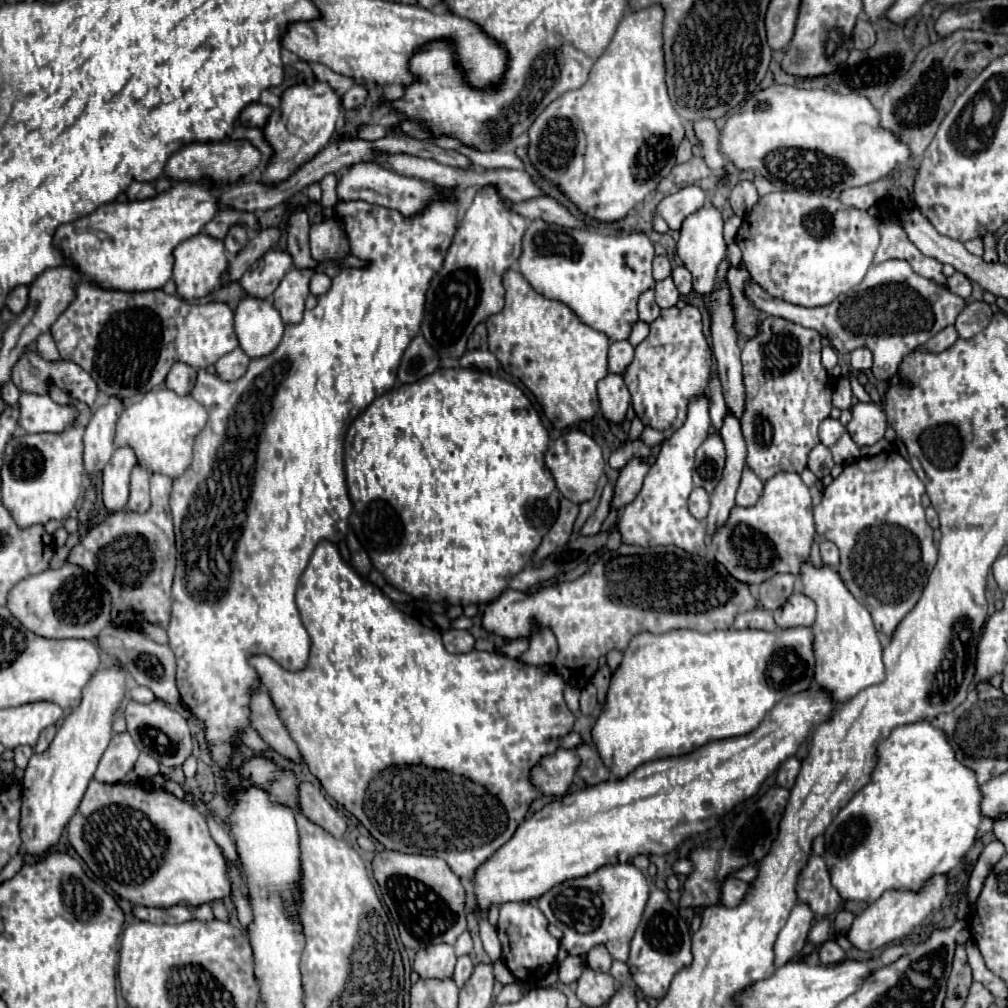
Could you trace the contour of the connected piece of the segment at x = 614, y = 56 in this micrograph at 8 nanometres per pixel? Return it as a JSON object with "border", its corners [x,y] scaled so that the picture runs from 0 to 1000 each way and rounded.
{"border":[[[655,4],[623,12],[615,20],[605,46],[587,65],[583,81],[550,99],[524,129],[524,155],[534,171],[554,183],[577,212],[593,220],[611,220],[619,216],[671,163],[671,147],[679,137],[679,127],[661,91],[657,22],[659,10]]]}

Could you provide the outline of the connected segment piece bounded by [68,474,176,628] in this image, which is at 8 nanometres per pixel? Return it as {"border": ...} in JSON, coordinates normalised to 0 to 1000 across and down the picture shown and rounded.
{"border":[[[149,470],[149,494],[151,502],[147,508],[137,510],[137,508],[115,508],[107,512],[103,518],[93,522],[85,534],[79,536],[79,540],[69,548],[67,558],[81,562],[89,569],[97,573],[97,577],[109,587],[111,591],[111,613],[115,619],[131,621],[133,619],[133,609],[131,605],[137,605],[143,615],[165,623],[169,617],[169,601],[171,601],[171,571],[173,571],[173,562],[175,562],[175,544],[173,544],[173,524],[171,524],[171,510],[169,510],[169,486],[171,486],[171,474],[163,470]]]}

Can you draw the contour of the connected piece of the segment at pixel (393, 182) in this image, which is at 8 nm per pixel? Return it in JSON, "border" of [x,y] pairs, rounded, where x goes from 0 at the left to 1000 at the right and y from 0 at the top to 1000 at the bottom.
{"border":[[[355,161],[355,163],[349,163],[347,169],[343,173],[337,175],[335,179],[335,185],[333,185],[333,192],[335,192],[335,198],[363,198],[367,202],[377,202],[377,204],[383,204],[383,206],[391,206],[399,212],[413,212],[417,210],[427,198],[438,194],[435,187],[427,185],[425,181],[419,181],[415,177],[401,177],[401,175],[395,175],[393,171],[385,169],[385,165],[377,163],[377,161]]]}

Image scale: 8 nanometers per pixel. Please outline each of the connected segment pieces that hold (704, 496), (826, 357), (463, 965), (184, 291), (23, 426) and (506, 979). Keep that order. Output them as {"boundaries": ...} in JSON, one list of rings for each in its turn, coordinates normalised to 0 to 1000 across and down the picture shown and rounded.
{"boundaries":[[[[688,484],[685,488],[685,494],[683,494],[683,504],[685,504],[685,510],[692,516],[698,516],[702,506],[704,506],[704,490],[698,488],[698,484]]],[[[819,343],[815,347],[815,361],[819,367],[825,367],[831,361],[831,349],[825,343]]],[[[456,948],[454,954],[452,954],[452,962],[450,962],[450,974],[458,980],[460,974],[468,968],[468,962],[470,962],[470,956],[466,952],[466,948]]],[[[198,230],[194,234],[188,234],[187,238],[179,240],[173,250],[173,268],[171,268],[171,276],[175,280],[175,292],[181,294],[183,298],[190,298],[190,296],[200,296],[206,290],[210,290],[216,282],[218,282],[218,274],[224,270],[226,266],[226,258],[224,258],[224,248],[220,238],[214,238],[210,234],[206,234],[204,230]]],[[[20,389],[18,401],[20,409],[18,425],[22,429],[62,429],[63,425],[73,421],[75,415],[75,405],[69,403],[60,403],[56,401],[48,391],[28,391]]],[[[494,952],[494,954],[490,956],[490,964],[492,964],[492,972],[494,972],[496,976],[500,976],[500,978],[502,978],[502,976],[508,976],[508,974],[512,972],[512,970],[508,968],[508,964],[500,958],[498,952]]]]}

